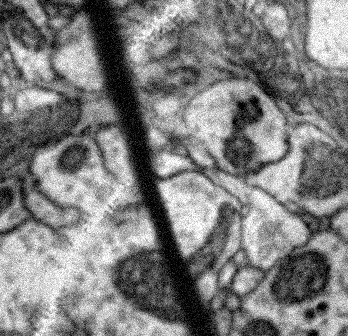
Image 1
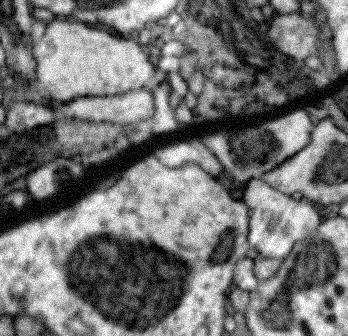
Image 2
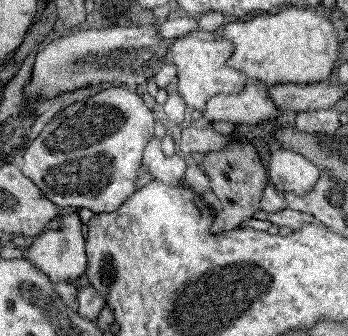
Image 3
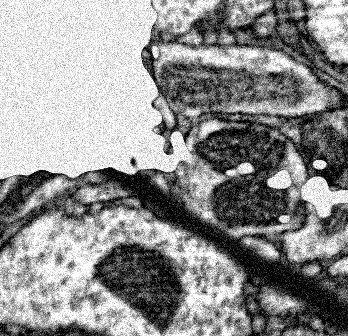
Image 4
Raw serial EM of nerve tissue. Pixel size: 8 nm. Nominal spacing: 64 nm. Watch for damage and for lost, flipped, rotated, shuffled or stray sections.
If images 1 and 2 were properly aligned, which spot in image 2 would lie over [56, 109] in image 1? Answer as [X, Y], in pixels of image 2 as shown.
[42, 126]

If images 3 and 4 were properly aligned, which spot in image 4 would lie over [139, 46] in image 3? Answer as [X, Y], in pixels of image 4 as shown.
[184, 69]

